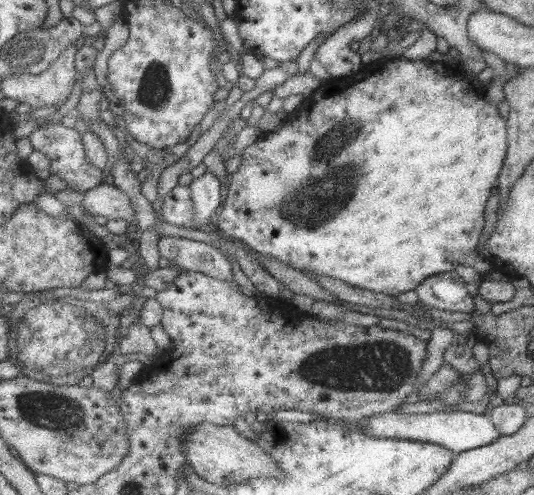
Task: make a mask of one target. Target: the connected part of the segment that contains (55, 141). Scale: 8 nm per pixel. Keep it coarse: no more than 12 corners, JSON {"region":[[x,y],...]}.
{"region":[[57,124],[30,133],[51,173],[78,192],[102,184],[76,128]]}

